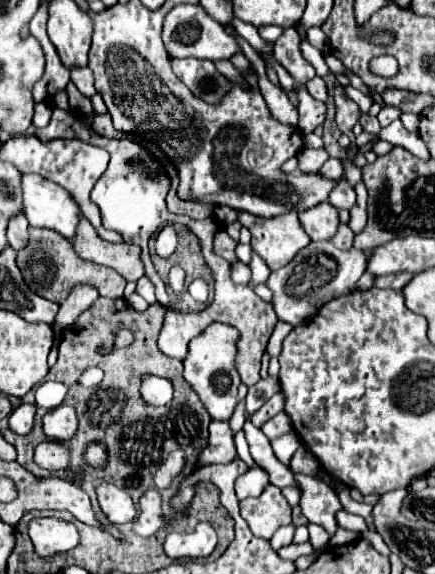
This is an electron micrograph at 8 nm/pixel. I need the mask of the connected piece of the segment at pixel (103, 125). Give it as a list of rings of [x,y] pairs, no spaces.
[[[103,113],[103,115],[93,115],[93,123],[91,123],[91,127],[93,127],[95,131],[103,133],[105,137],[123,137],[123,135],[125,135],[125,133],[117,131],[117,129],[113,127],[109,113]]]

